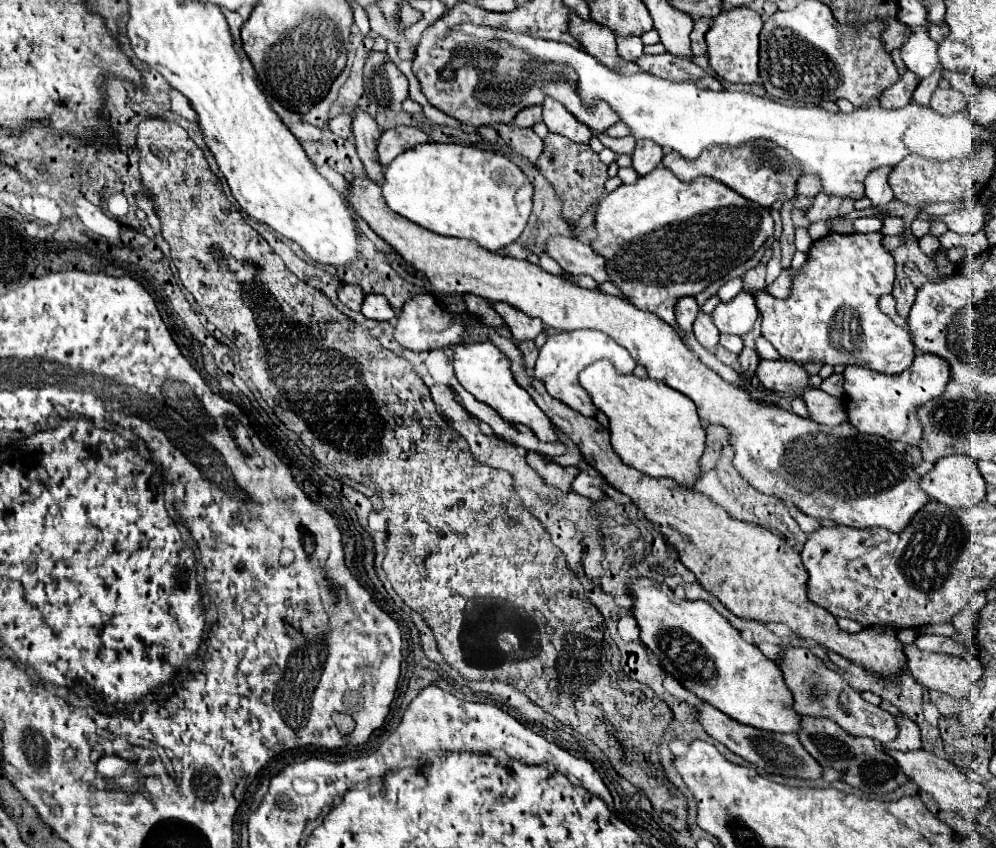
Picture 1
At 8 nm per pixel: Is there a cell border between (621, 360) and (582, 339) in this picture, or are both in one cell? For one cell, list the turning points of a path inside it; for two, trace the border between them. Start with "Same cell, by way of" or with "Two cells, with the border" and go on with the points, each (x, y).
Same cell, by way of (604, 349)

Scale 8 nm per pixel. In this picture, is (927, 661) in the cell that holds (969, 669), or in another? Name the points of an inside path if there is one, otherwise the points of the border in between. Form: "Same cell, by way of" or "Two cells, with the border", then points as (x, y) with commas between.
Same cell, by way of (948, 667)

